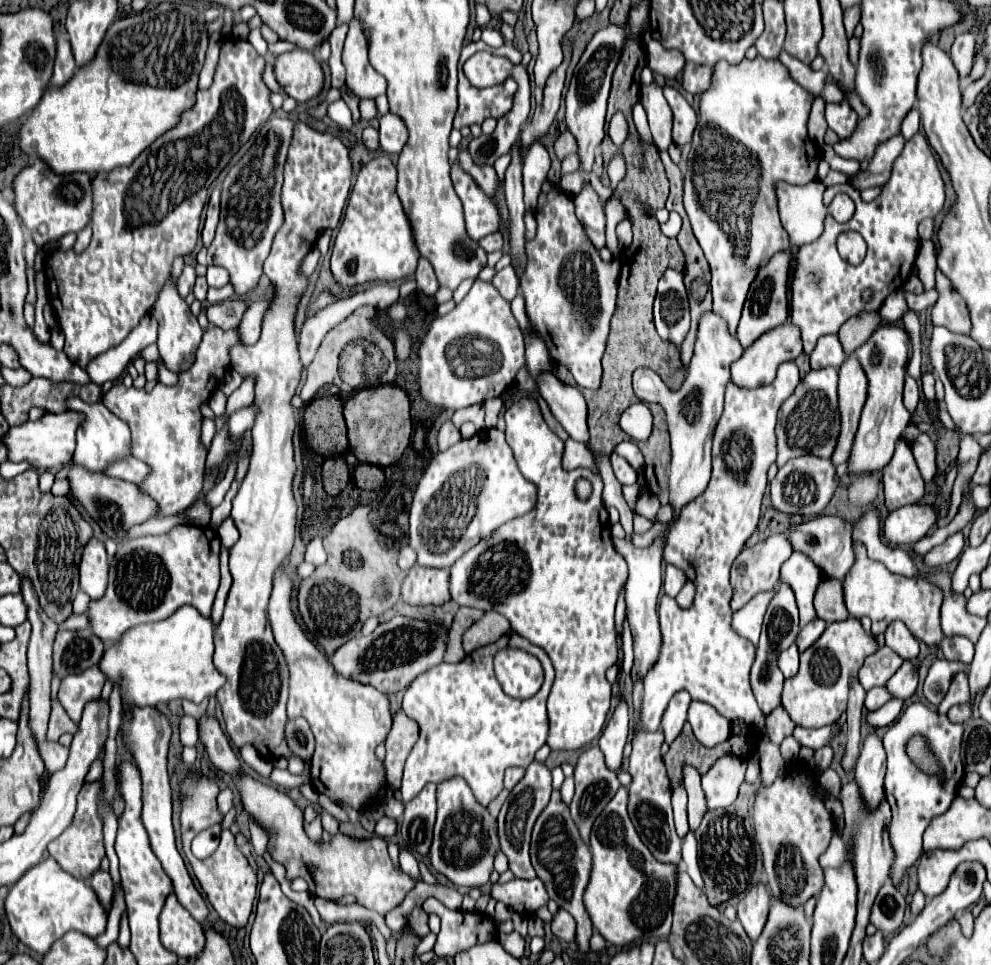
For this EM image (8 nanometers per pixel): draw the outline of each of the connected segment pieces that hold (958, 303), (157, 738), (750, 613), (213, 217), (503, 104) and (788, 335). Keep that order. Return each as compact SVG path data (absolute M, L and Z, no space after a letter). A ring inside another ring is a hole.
M935 270L935 278L937 278L935 288L939 290L939 300L931 312L933 324L945 326L953 334L969 334L971 332L971 320L969 320L965 300L955 292L953 284L947 282L947 276L943 276L943 272Z
M133 708L133 712L135 714L133 714L131 722L123 720L121 732L125 736L127 750L137 760L141 780L143 780L143 826L149 834L151 848L153 848L155 856L159 858L165 872L173 880L177 900L191 912L191 916L195 920L199 920L203 924L209 910L205 906L205 900L197 892L181 854L175 848L175 834L173 834L173 824L171 824L171 788L169 788L169 776L167 776L167 746L169 746L169 738L171 738L171 724L155 708Z
M761 592L759 596L751 598L741 610L733 612L731 628L735 628L735 632L739 632L739 636L747 638L751 644L759 642L765 610L771 596L773 592Z
M213 190L213 192L211 192L211 198L209 198L209 204L207 204L205 226L203 226L203 232L201 232L203 246L209 246L209 244L211 244L213 236L215 236L217 222L219 222L219 190Z
M479 40L479 42L471 42L471 44L463 46L463 50L461 50L459 84L457 84L459 108L455 114L455 128L457 130L461 130L463 126L471 126L471 124L483 124L485 118L499 118L499 116L507 114L513 106L513 94L517 92L515 80L505 80L499 86L479 90L479 88L471 86L469 80L465 78L465 74L463 74L465 60L481 50L489 52L491 48Z
M785 322L779 328L773 328L771 332L765 332L761 338L757 338L743 352L743 356L731 364L731 382L741 388L755 388L755 386L771 384L775 378L777 366L787 360L795 360L801 352L803 352L803 348L801 348L799 328L795 328L791 322Z

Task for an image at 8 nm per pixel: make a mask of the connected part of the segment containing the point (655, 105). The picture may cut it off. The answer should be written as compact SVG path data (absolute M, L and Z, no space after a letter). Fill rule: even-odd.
M653 80L649 86L643 86L639 92L639 102L643 104L647 118L649 118L649 128L653 142L657 150L667 150L671 146L671 126L673 126L673 114L671 108L661 92L661 86Z

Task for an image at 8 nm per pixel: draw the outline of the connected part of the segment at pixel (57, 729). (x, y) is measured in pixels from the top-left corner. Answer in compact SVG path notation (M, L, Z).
M53 702L53 710L51 710L51 720L49 720L49 730L47 730L47 740L49 742L57 742L61 734L75 734L77 732L77 724L71 722L71 718L65 714L63 706L59 702Z

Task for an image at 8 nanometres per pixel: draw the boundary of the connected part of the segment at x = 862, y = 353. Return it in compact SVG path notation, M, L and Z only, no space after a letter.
M881 324L871 338L857 348L857 358L867 376L867 400L861 412L859 428L855 432L853 448L847 460L849 474L865 474L865 472L881 472L891 456L895 442L901 438L903 430L911 422L911 414L903 406L903 380L907 374L911 342L907 332L899 324Z

